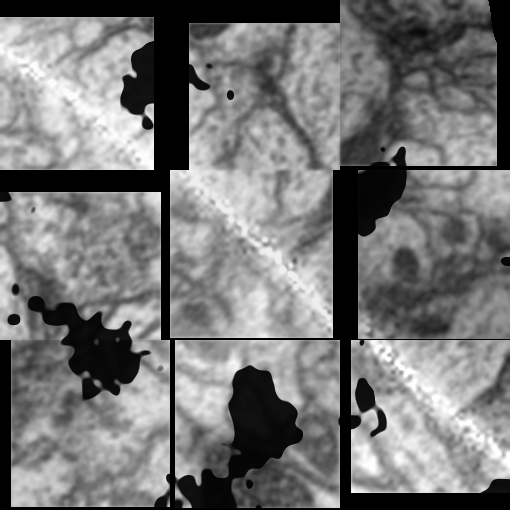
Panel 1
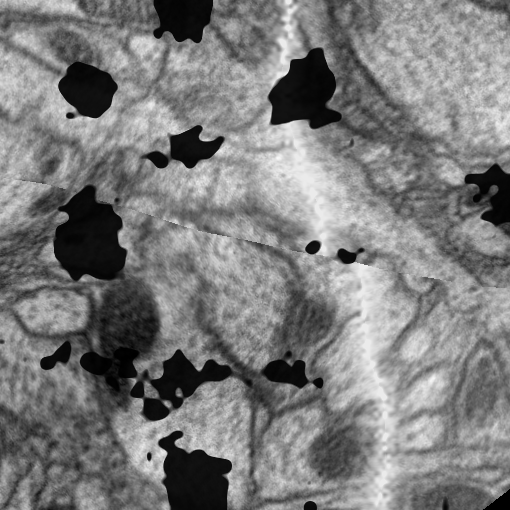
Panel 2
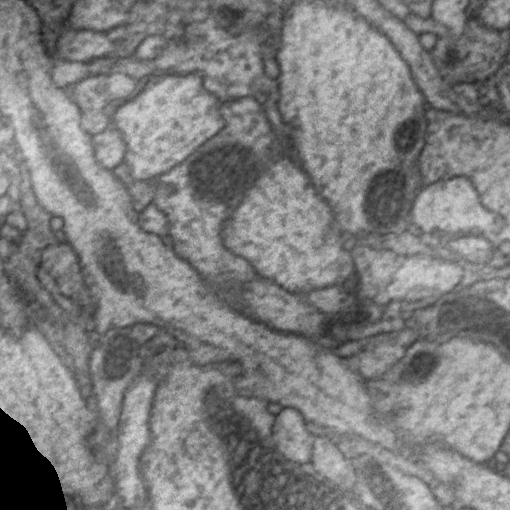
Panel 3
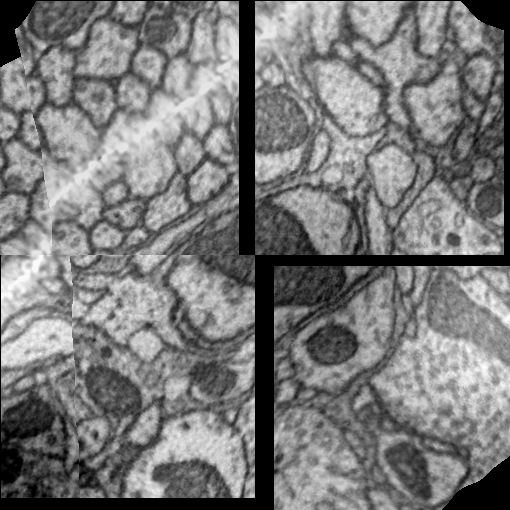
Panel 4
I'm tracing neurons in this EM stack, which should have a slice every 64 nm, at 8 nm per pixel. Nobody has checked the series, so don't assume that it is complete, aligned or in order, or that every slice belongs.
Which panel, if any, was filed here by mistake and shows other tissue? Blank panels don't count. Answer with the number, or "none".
4

